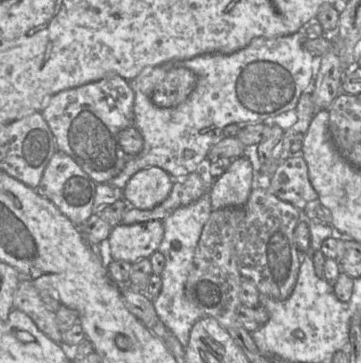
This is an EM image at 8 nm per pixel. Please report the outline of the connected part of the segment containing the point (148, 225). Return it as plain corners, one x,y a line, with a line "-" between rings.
149,220
131,225
119,223
108,237
113,260
131,264
149,258
158,250
164,237
163,221

